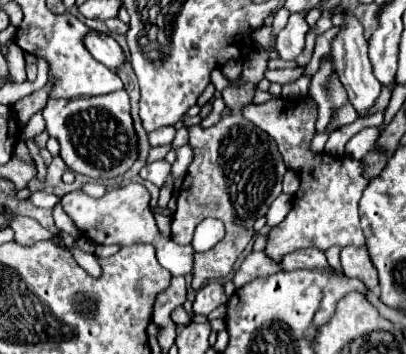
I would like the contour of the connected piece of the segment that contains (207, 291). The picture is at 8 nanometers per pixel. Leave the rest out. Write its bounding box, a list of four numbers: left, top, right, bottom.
[194,282,228,314]

